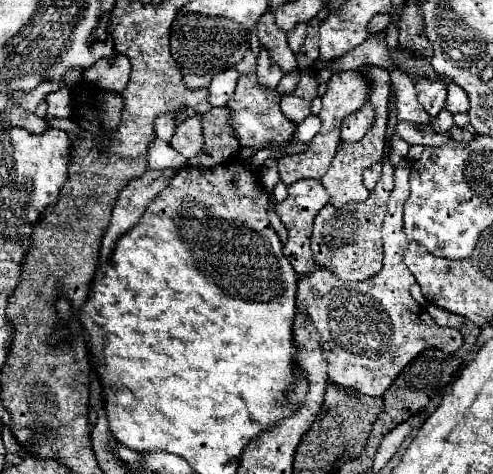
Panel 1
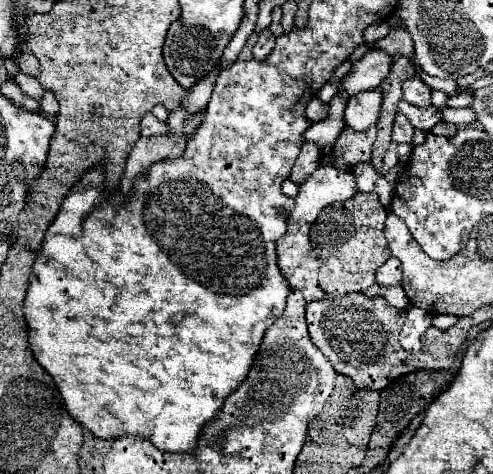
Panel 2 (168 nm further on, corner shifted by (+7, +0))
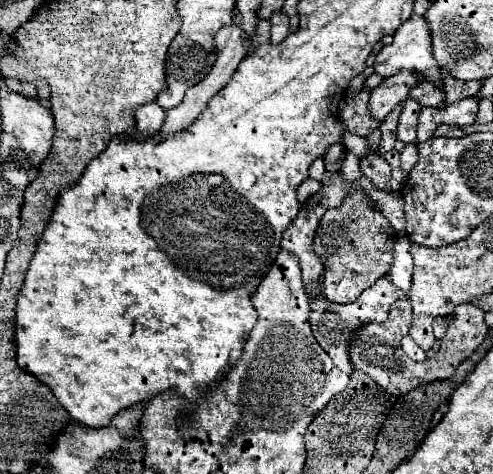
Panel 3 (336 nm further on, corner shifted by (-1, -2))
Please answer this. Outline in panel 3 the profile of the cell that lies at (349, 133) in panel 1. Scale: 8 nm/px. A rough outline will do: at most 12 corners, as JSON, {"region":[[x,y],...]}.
{"region":[[400,71],[370,91],[368,111],[376,121],[408,97],[418,77]]}

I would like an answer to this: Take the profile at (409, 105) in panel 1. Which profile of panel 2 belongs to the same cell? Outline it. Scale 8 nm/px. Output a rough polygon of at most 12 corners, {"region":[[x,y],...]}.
{"region":[[398,103],[414,129],[430,131],[442,121],[442,111],[434,105],[416,107]]}

